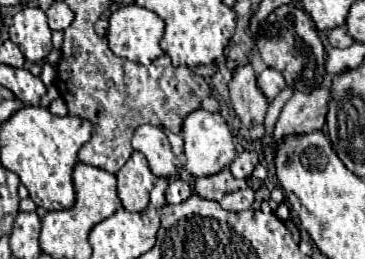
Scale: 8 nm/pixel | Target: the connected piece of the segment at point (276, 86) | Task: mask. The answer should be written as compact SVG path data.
M267 67L267 69L257 77L257 85L259 85L259 89L263 91L263 95L265 95L269 101L273 101L273 99L279 95L279 91L285 87L285 79L283 79L283 75L281 75L277 69Z

